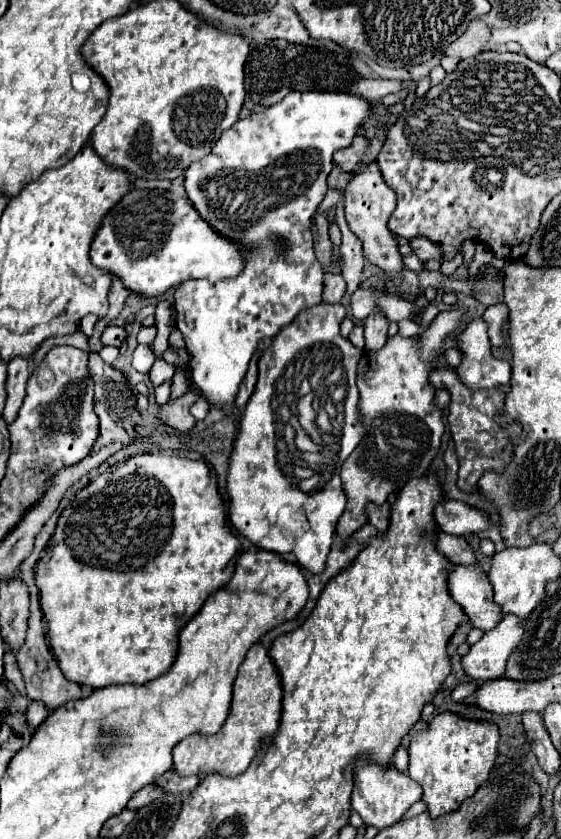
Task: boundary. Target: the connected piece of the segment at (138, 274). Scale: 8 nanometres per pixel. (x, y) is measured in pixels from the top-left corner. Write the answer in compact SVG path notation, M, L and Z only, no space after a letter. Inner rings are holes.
M130 190L104 216L90 246L90 260L96 268L116 276L130 292L152 298L152 296L162 296L168 288L174 288L180 282L192 278L206 278L206 280L234 278L244 268L246 258L238 248L238 244L216 234L200 218L200 214L196 214L194 206L186 198L178 198L168 190Z

